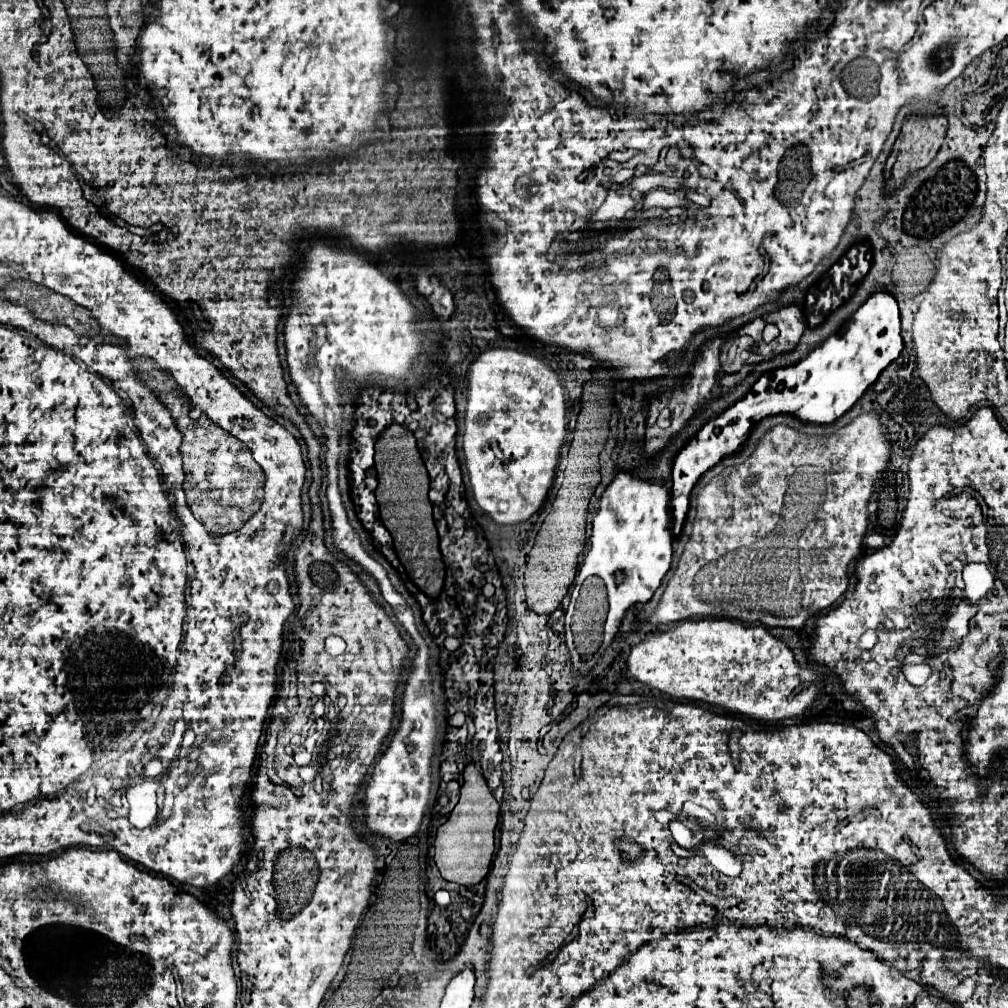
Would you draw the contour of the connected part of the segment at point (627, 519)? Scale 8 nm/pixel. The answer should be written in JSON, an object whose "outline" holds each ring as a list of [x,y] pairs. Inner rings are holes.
{"outline":[[[619,473],[601,497],[599,513],[593,519],[589,551],[577,573],[571,597],[575,599],[577,591],[581,589],[587,577],[597,575],[603,579],[609,603],[605,635],[603,635],[603,651],[615,639],[627,609],[635,603],[647,603],[659,589],[665,573],[671,567],[673,533],[671,533],[671,515],[667,507],[669,499],[671,497],[665,483],[645,481],[631,473]],[[615,571],[625,571],[621,581],[615,579]]]}

